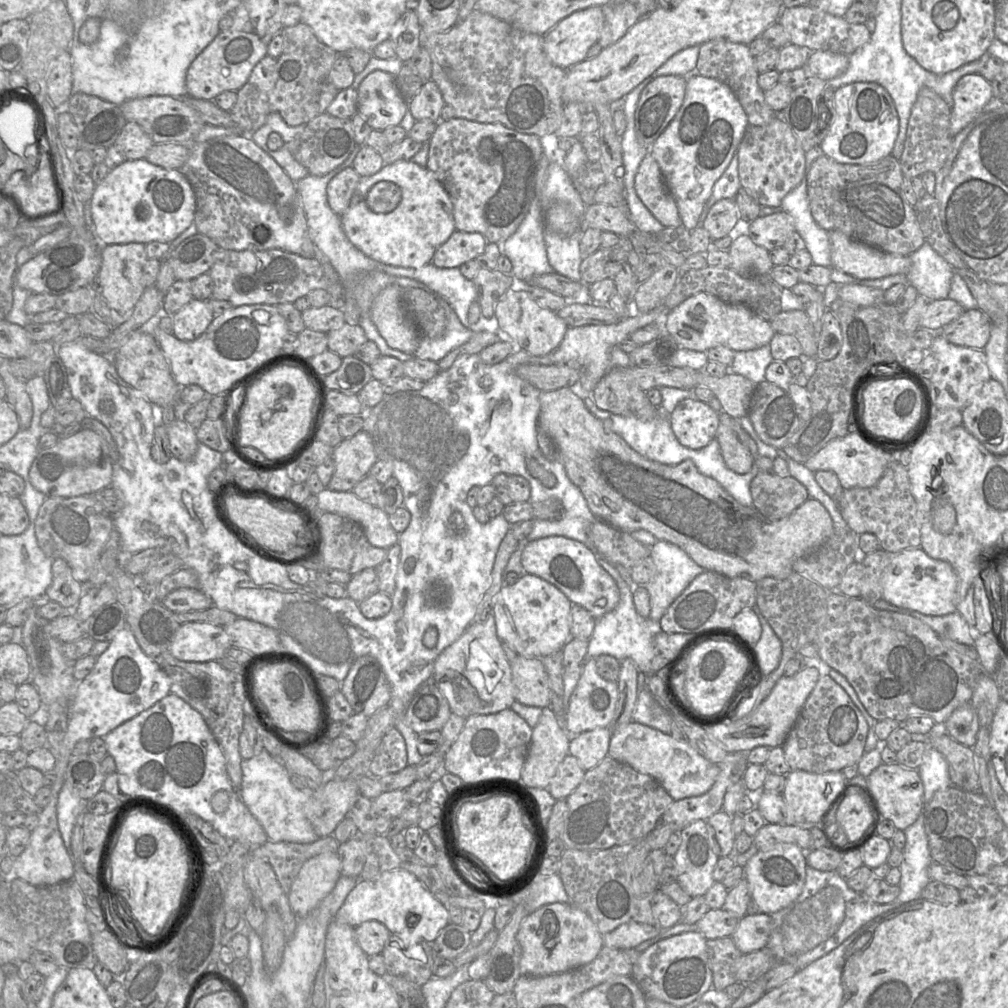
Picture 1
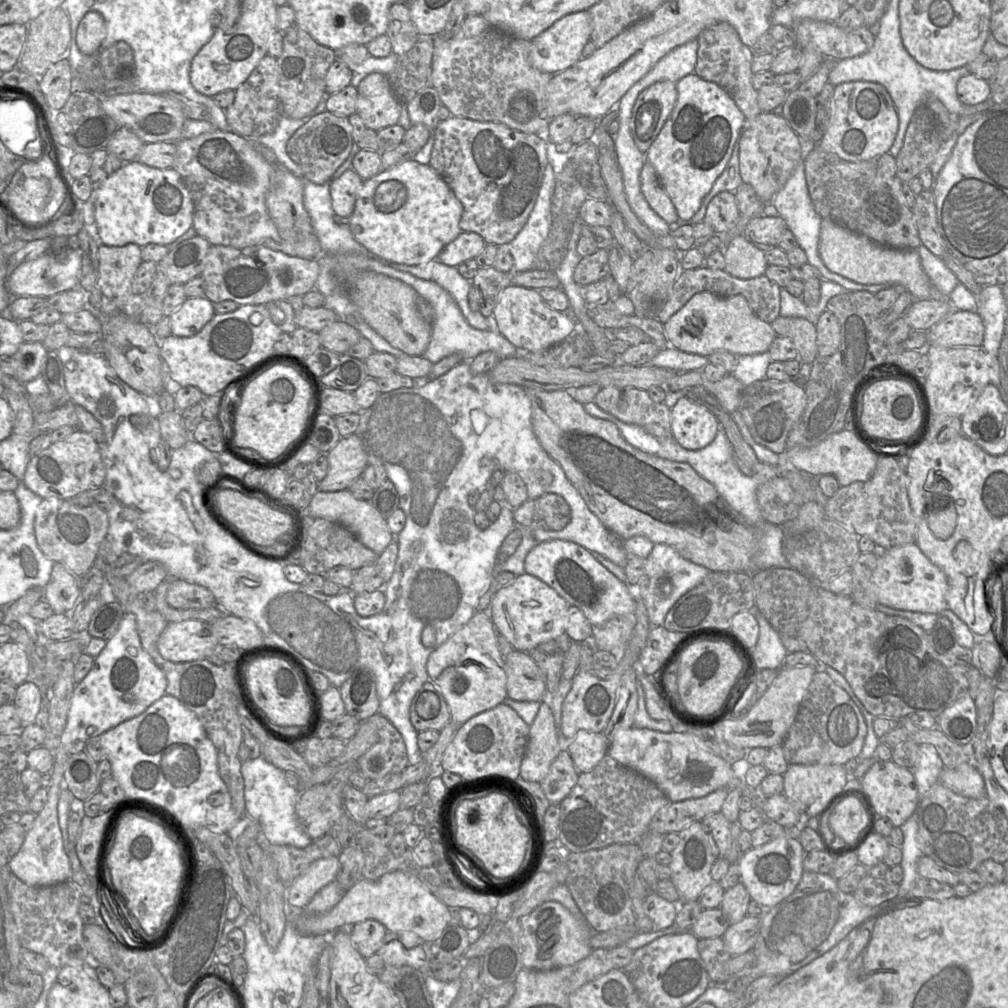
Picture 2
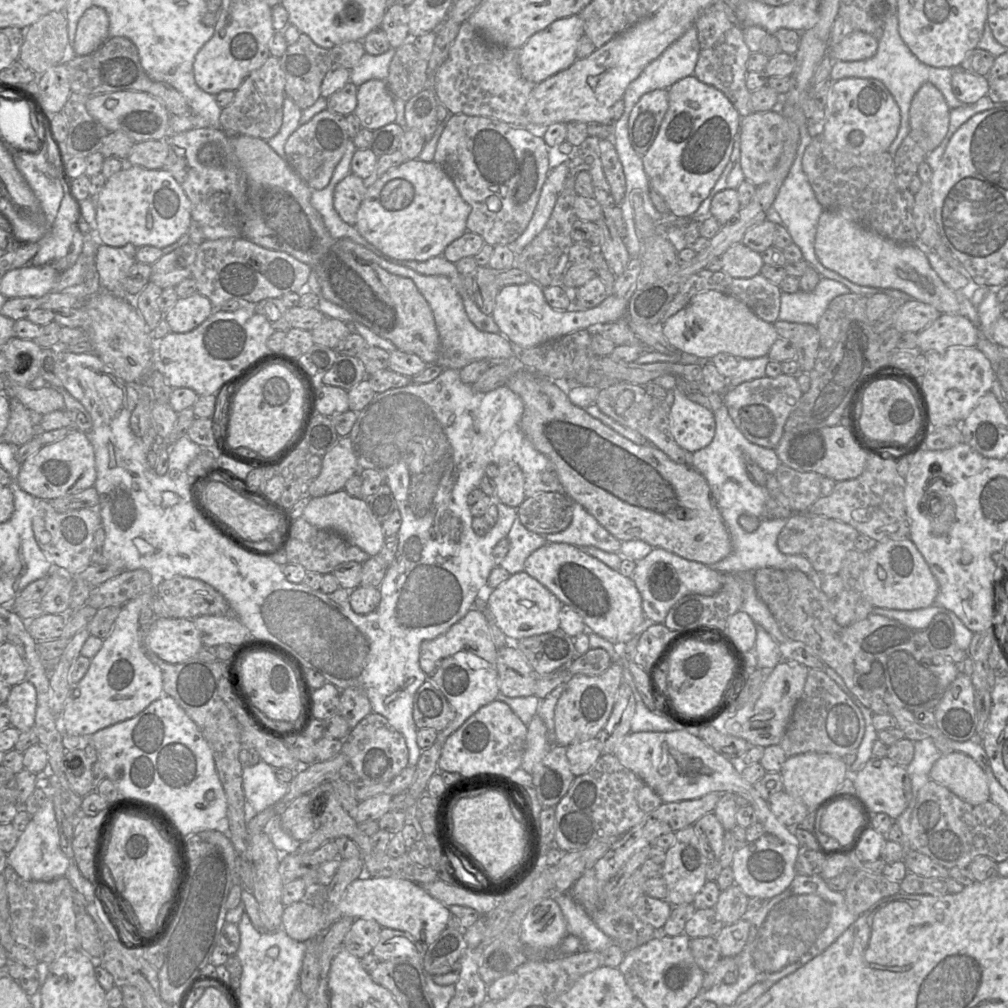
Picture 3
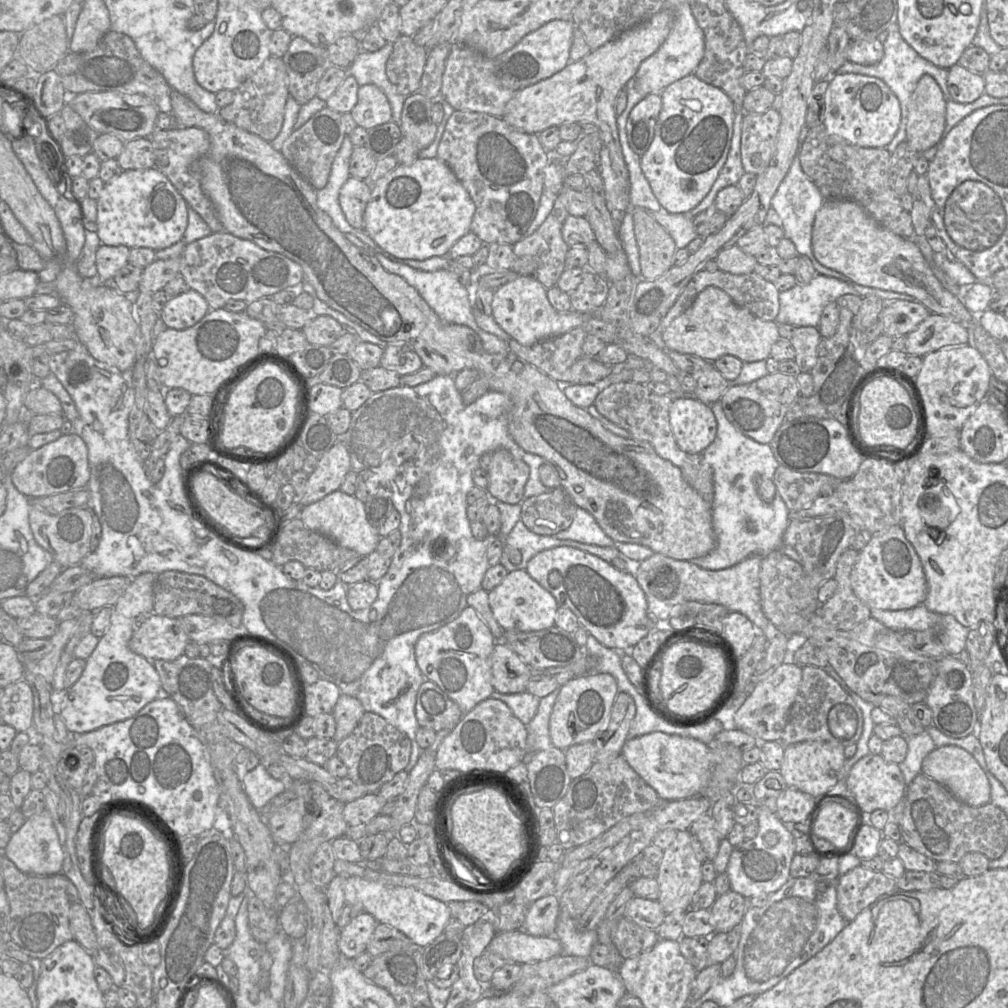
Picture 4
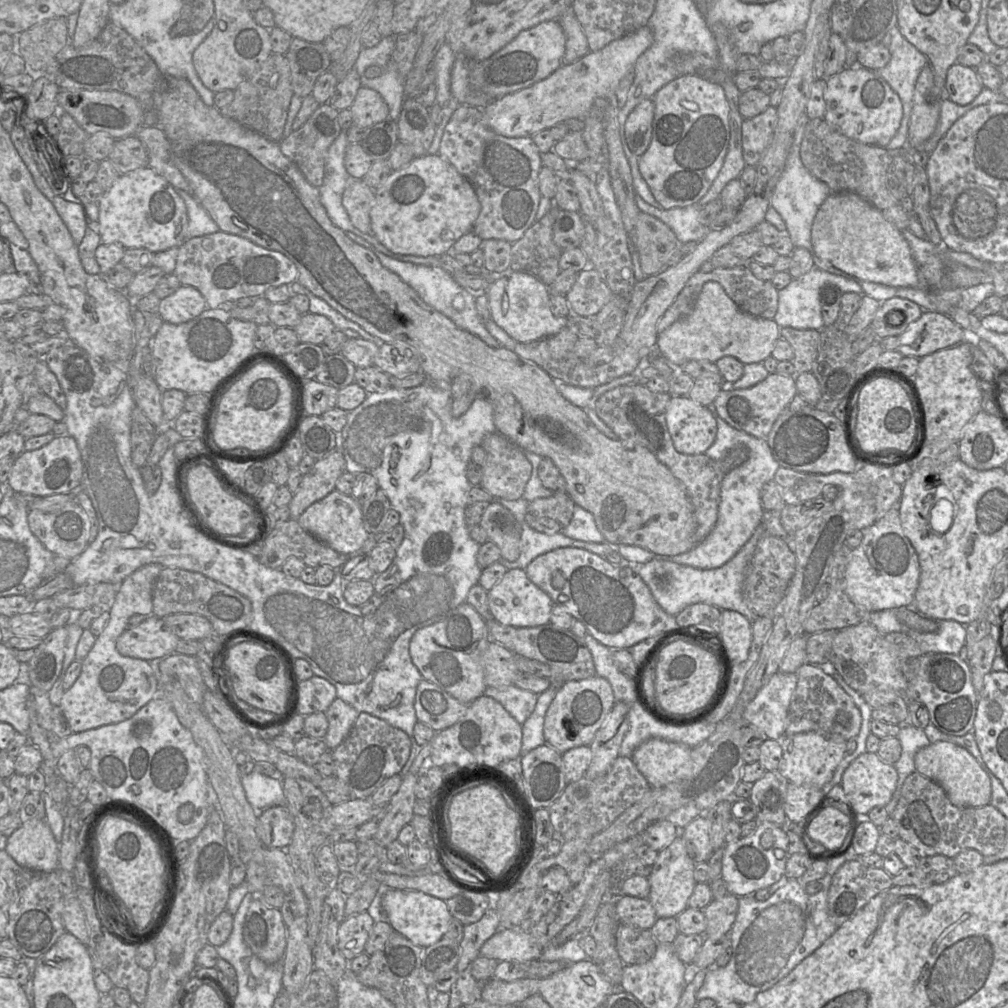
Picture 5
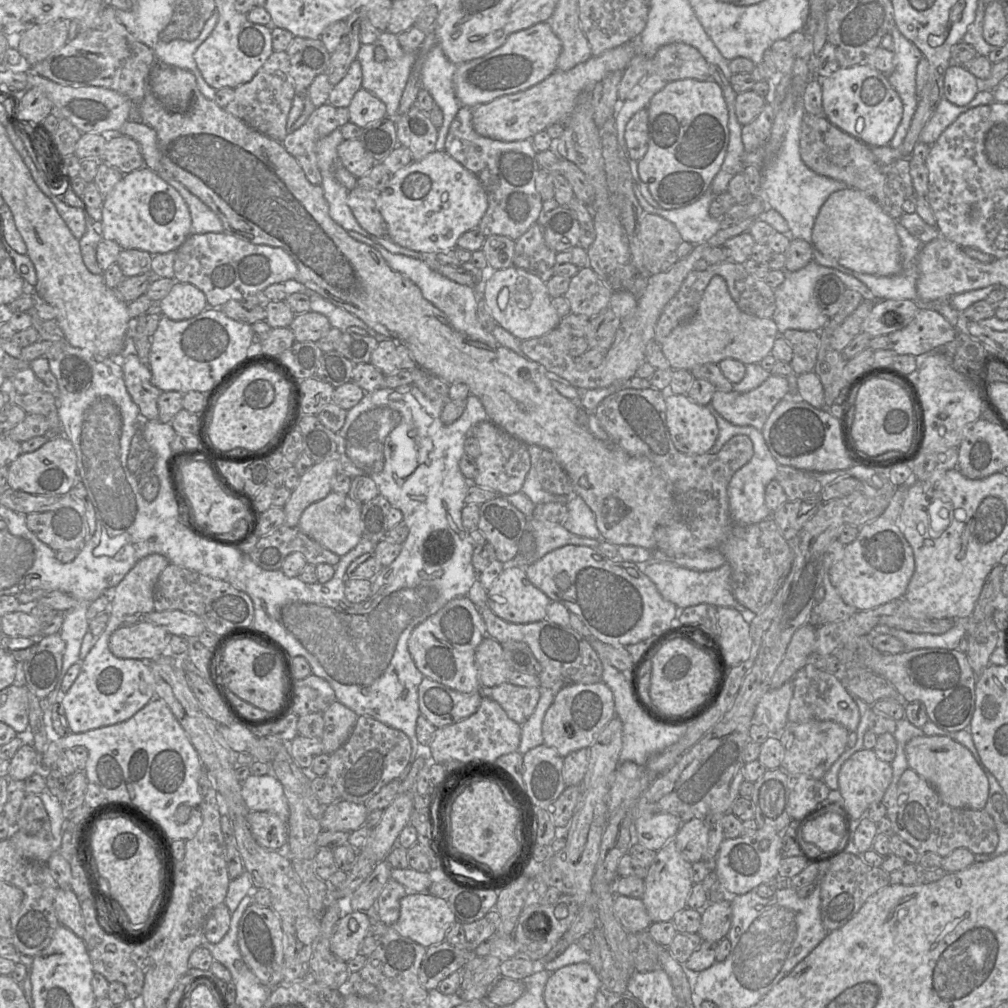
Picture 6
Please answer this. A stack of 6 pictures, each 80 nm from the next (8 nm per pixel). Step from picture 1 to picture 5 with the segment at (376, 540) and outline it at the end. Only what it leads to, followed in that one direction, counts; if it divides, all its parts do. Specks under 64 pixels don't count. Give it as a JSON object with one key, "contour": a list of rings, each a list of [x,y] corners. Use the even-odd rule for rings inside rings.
{"contour":[[[336,489],[312,503],[297,519],[300,526],[335,551],[351,555],[360,550],[369,537],[362,522],[362,509],[351,495]]]}

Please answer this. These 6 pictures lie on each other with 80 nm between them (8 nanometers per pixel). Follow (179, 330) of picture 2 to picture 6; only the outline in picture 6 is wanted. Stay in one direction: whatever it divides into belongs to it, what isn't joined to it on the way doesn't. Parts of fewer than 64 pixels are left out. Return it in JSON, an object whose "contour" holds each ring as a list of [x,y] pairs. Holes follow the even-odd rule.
{"contour":[[[176,281],[169,293],[159,302],[161,315],[173,321],[181,321],[197,316],[208,303],[205,294],[190,283]]]}

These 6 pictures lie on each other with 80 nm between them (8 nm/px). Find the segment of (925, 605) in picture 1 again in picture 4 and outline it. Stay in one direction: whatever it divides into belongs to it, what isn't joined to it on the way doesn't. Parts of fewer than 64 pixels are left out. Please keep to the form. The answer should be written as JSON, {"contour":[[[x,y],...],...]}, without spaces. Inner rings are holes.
{"contour":[[[901,524],[870,535],[867,545],[859,551],[850,582],[855,595],[870,609],[913,608],[924,603],[928,592],[920,557],[906,538]]]}

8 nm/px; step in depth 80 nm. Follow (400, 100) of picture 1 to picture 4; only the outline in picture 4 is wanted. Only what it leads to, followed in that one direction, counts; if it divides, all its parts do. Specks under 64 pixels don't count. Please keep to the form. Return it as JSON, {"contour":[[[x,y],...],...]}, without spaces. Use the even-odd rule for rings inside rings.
{"contour":[[[374,84],[359,87],[357,103],[350,113],[357,125],[366,130],[392,121],[389,100],[384,92]]]}

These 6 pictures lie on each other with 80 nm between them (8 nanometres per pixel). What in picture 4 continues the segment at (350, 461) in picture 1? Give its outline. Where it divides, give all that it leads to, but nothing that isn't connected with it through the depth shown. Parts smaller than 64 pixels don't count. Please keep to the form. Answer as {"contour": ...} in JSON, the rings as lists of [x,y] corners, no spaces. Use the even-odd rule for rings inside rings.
{"contour":[[[338,440],[320,458],[316,469],[308,476],[308,483],[302,497],[297,497],[303,507],[314,503],[340,486],[351,470],[351,462],[345,444]]]}

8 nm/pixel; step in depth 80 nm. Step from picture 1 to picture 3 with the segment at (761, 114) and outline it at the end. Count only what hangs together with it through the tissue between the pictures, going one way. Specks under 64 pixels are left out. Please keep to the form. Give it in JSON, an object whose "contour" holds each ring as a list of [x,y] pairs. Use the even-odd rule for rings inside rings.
{"contour":[[[718,2],[702,12],[697,18],[695,26],[700,44],[694,70],[695,77],[723,92],[741,117],[751,114],[753,112],[751,91],[746,86],[747,61],[751,51],[744,41],[743,26],[735,14],[735,7]]]}

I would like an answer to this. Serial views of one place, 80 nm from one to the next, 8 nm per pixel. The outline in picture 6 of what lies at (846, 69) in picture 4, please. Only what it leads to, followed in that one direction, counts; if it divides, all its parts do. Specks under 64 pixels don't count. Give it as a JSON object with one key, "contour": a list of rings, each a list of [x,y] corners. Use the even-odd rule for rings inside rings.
{"contour":[[[897,27],[892,29],[891,35],[895,69],[888,76],[888,80],[903,103],[903,118],[889,145],[892,148],[899,148],[907,136],[918,106],[916,72],[923,54],[914,43],[900,33]]]}

